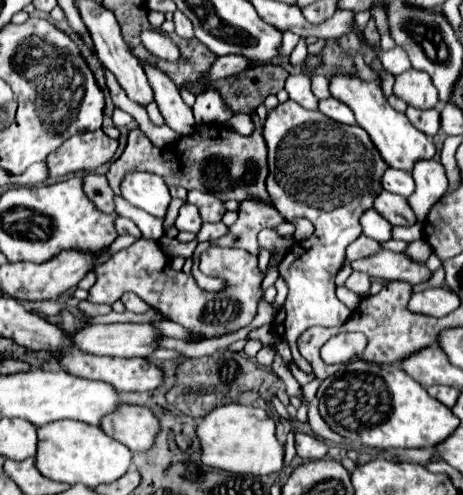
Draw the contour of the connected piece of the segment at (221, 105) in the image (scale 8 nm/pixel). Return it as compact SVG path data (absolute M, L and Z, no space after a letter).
M208 89L208 95L206 93L198 95L192 111L197 125L226 125L226 121L234 115L216 89Z

